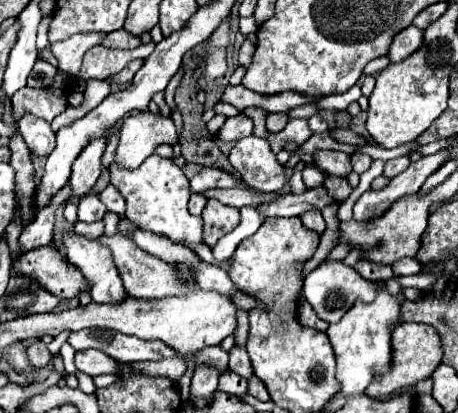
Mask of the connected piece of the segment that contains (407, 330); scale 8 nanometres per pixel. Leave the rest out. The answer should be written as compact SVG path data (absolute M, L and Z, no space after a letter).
M403 323L391 333L391 369L375 377L375 381L371 381L371 385L367 387L367 395L383 397L399 387L411 387L417 381L427 379L439 363L441 363L441 341L435 329L423 323Z

